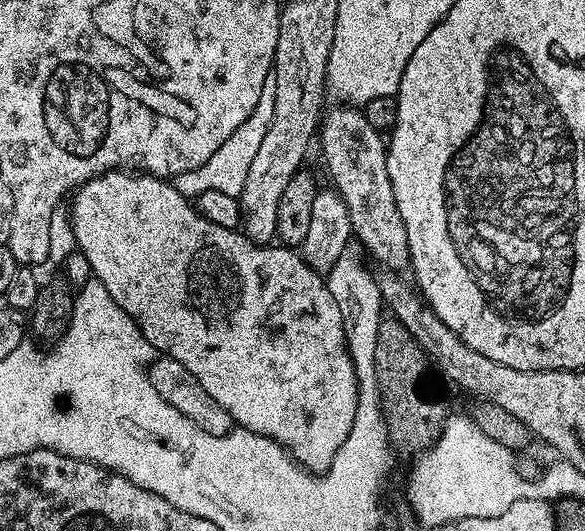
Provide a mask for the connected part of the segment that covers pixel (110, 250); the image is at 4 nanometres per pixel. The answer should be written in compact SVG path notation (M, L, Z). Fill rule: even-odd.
M126 168L109 170L107 174L90 178L83 186L79 186L73 191L73 198L74 203L69 203L68 209L77 249L82 250L87 257L93 277L102 282L104 288L108 288L118 307L128 312L128 316L132 316L148 344L152 344L159 355L180 360L180 364L184 364L184 368L188 368L188 372L192 372L192 376L200 380L200 385L220 403L220 408L228 412L231 423L265 438L273 438L276 444L280 444L304 469L313 474L320 474L329 468L334 454L340 444L344 444L352 428L358 399L358 380L354 377L354 365L348 356L344 320L340 320L340 308L336 300L332 300L332 292L328 292L325 277L311 268L297 249L281 244L259 244L238 230L220 228L220 224L212 224L212 220L204 217L191 199L185 198L174 187L173 181L156 178L153 174L131 172Z

